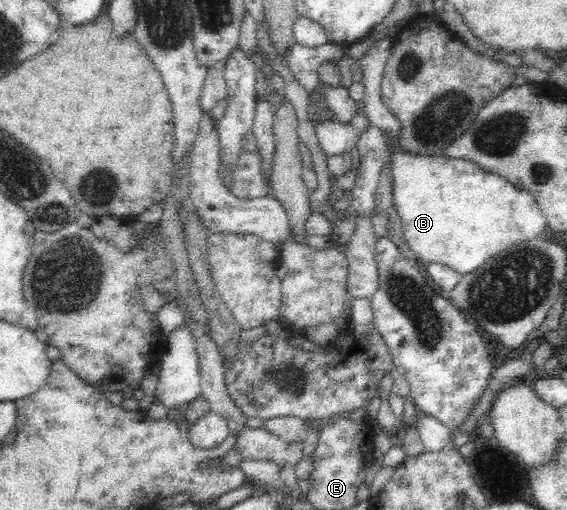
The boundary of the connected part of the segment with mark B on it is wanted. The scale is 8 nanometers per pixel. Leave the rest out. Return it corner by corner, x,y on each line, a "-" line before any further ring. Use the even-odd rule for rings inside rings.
383,132
383,136
387,147
386,161
393,179
393,205
397,207
404,239
418,257
417,263
438,262
464,276
516,243
545,237
548,229
546,218
536,199
526,189
512,185
512,182
496,173
486,173
472,161
446,156
426,157
399,151
390,134

